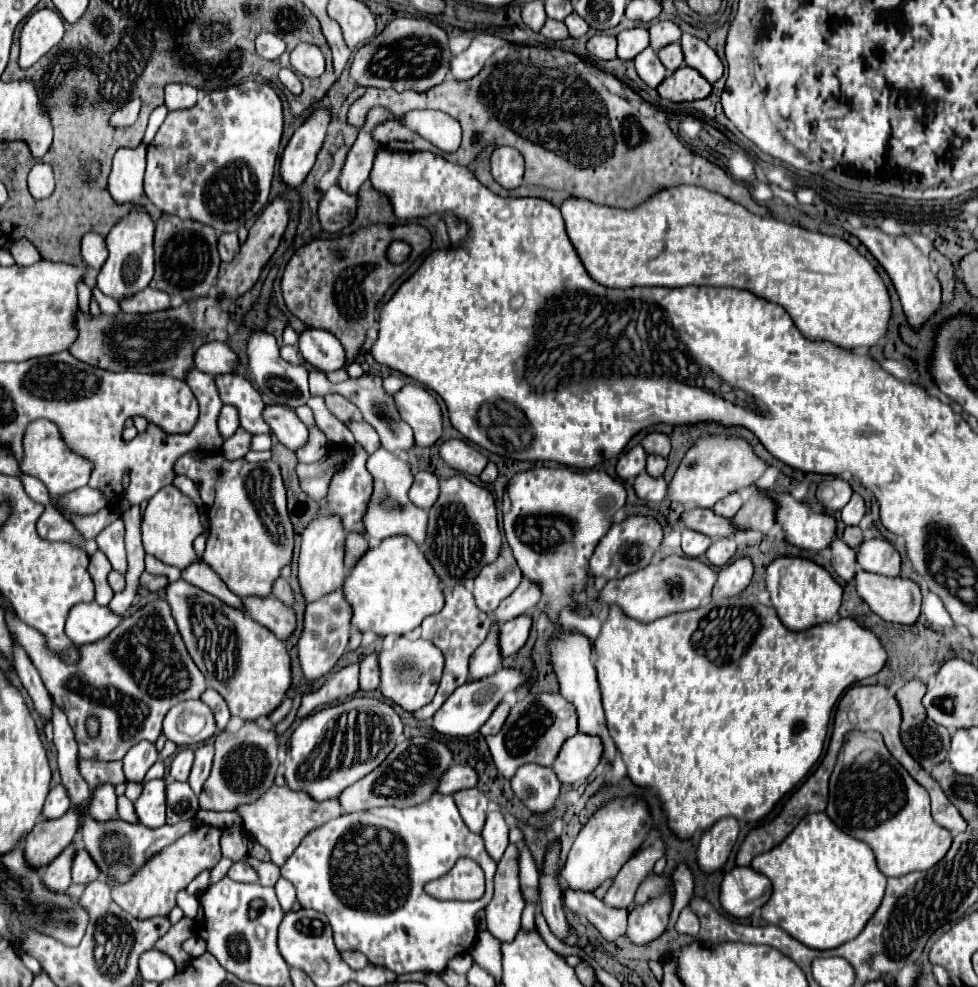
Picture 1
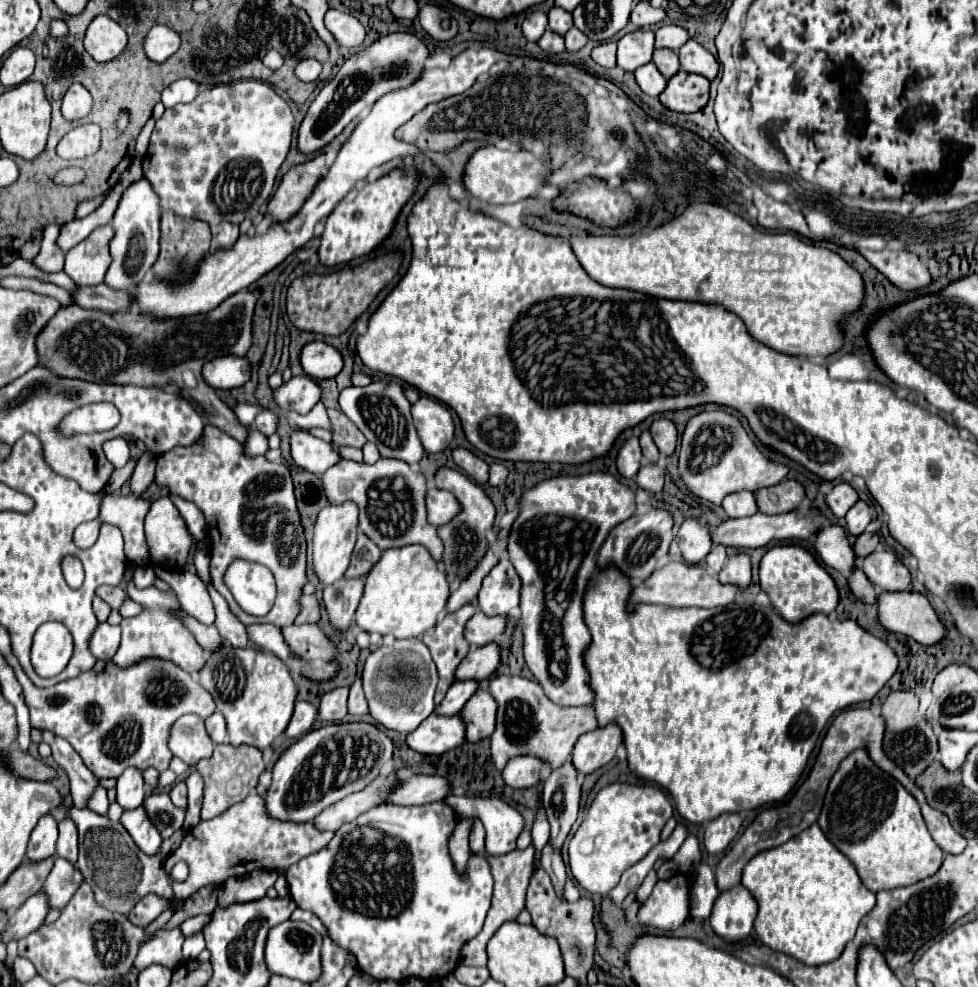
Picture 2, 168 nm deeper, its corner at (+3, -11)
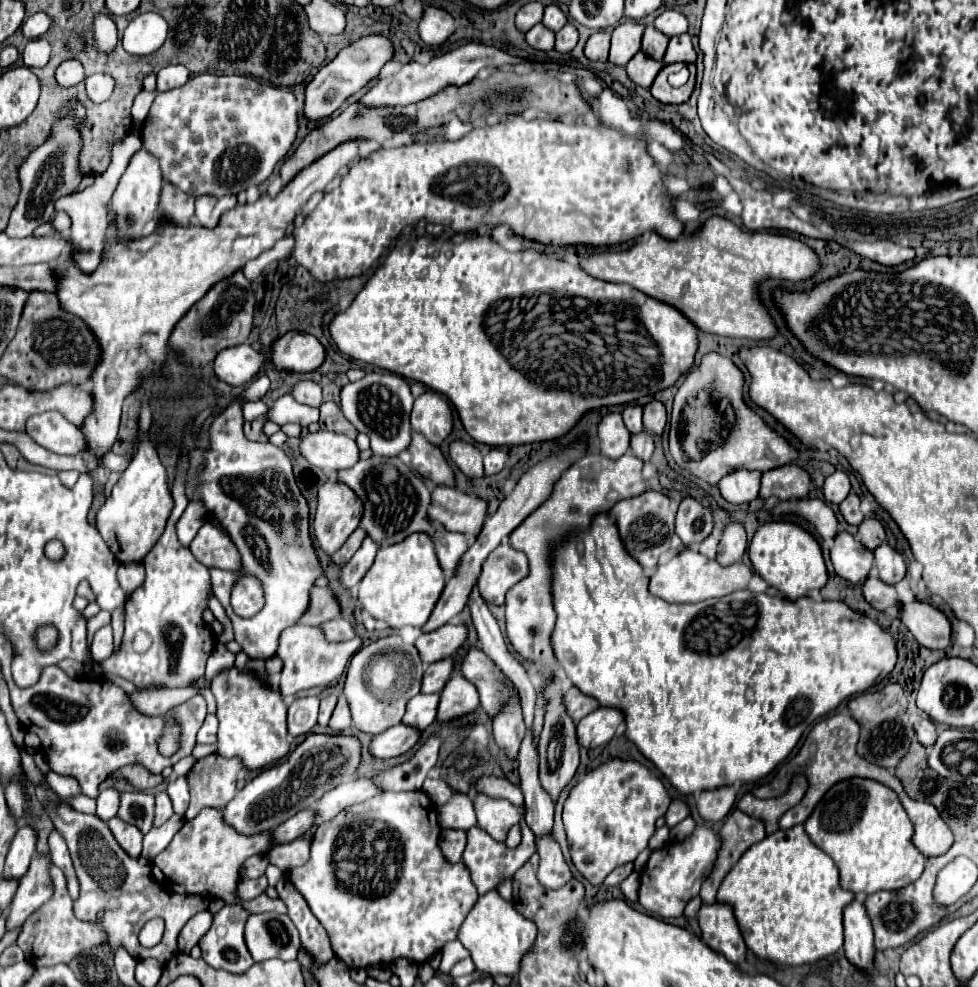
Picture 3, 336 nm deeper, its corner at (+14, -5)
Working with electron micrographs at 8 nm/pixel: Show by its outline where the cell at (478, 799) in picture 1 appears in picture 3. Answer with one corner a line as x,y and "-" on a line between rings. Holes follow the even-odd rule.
446,830
446,836
440,836
440,850
446,860
460,862
462,852
466,846
466,832
464,830

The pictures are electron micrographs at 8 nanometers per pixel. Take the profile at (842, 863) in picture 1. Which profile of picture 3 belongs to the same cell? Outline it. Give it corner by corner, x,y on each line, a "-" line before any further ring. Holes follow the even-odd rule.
794,826
750,846
726,874
716,902
732,906
746,946
758,958
776,966
804,966
842,948
842,910
852,898
840,888
832,858
810,842
804,826

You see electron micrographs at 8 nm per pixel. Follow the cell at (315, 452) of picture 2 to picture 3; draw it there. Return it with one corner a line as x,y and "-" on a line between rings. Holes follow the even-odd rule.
316,432
308,434
300,442
302,456
324,472
338,472
342,468
352,468
360,460
360,450
356,442
348,436
336,432

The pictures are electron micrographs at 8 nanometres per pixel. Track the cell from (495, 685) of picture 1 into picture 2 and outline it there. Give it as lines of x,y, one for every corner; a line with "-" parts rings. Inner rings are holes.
431,714
415,732
407,736
407,744
421,754
443,754
465,742
465,730
467,726
461,714
451,718

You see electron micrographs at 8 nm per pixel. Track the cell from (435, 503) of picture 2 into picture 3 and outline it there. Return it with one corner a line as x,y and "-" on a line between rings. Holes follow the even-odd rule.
436,486
432,490
428,514
444,524
446,530
478,536
488,514
488,502
478,496
464,494
452,486

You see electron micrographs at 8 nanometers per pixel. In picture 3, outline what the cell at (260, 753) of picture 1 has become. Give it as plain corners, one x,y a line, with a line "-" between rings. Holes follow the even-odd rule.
218,754
198,760
188,772
190,806
186,818
194,818
202,808
224,808
236,792
236,774
242,764
238,760
226,760

